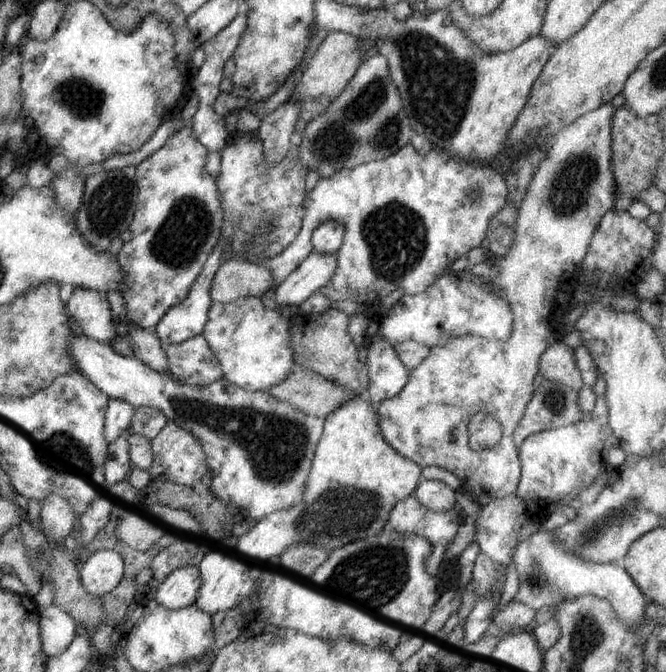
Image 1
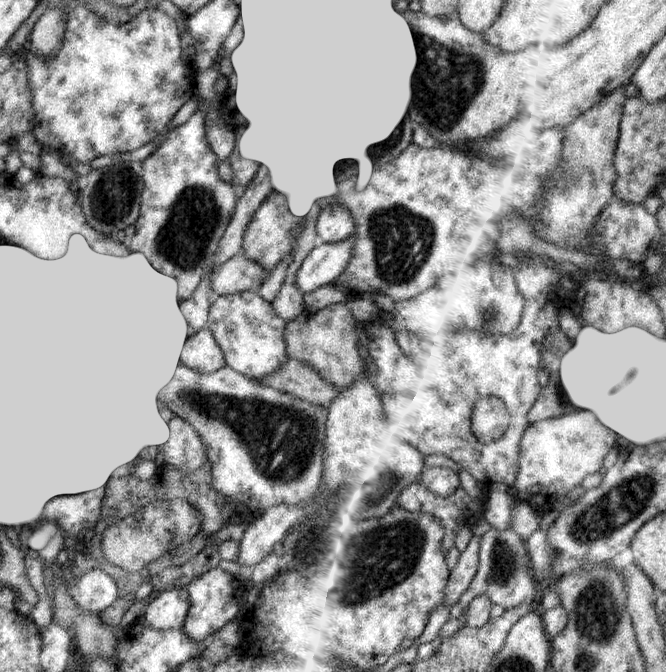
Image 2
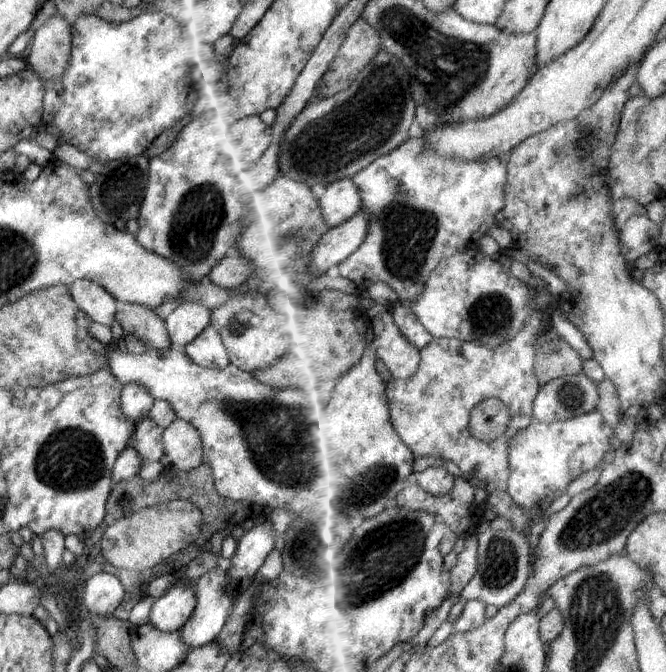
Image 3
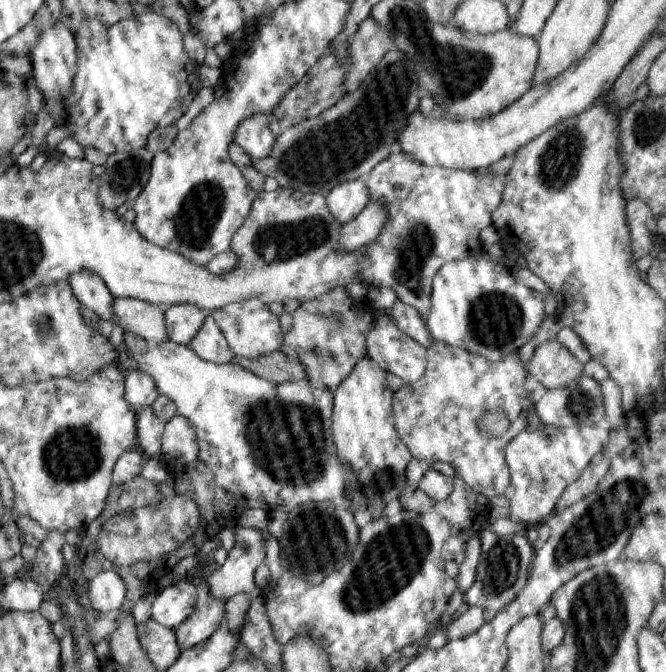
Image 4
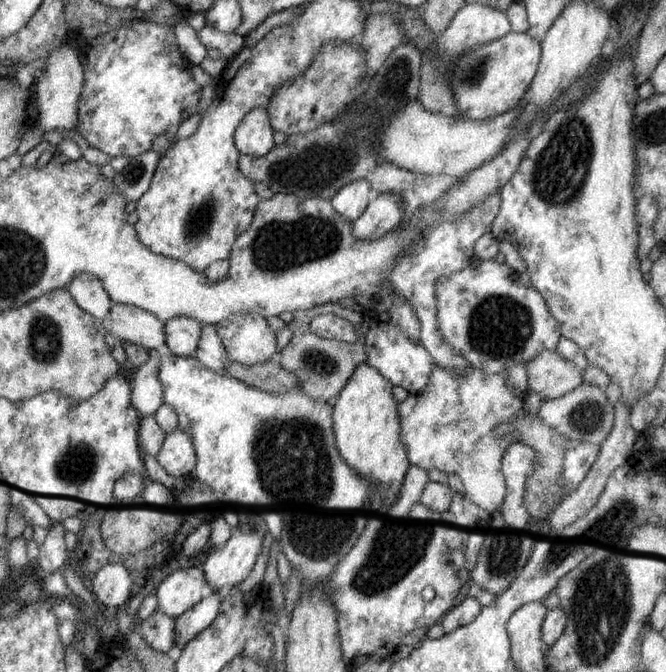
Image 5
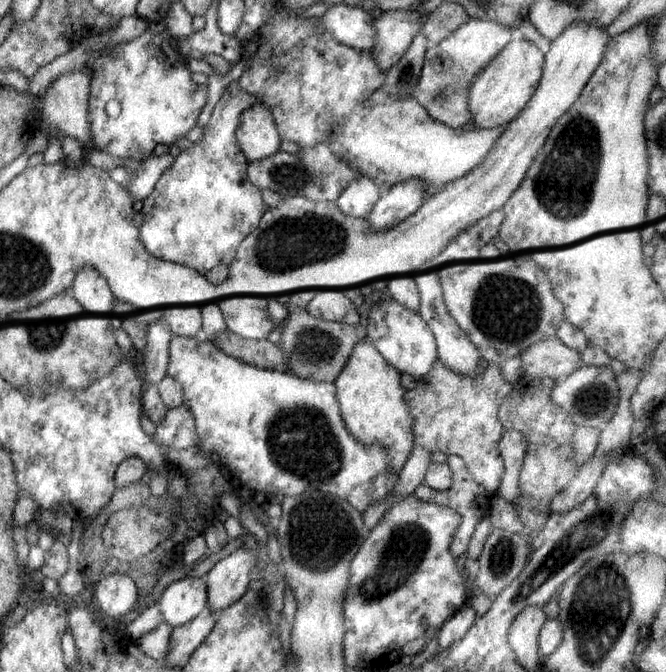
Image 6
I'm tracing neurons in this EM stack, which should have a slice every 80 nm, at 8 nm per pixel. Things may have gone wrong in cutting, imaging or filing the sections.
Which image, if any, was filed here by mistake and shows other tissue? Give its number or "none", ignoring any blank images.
none

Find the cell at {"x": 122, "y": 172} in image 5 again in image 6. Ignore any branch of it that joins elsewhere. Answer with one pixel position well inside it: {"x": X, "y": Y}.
{"x": 143, "y": 182}

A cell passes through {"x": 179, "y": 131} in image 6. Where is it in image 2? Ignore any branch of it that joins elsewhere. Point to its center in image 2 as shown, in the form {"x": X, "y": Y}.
{"x": 112, "y": 89}

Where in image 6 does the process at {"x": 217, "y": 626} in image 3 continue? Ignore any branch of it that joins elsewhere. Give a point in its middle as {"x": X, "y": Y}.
{"x": 185, "y": 640}

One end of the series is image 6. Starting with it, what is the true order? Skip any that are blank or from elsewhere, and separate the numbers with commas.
6, 5, 4, 3, 2, 1

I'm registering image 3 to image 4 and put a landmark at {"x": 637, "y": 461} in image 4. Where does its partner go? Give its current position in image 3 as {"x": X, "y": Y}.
{"x": 636, "y": 456}

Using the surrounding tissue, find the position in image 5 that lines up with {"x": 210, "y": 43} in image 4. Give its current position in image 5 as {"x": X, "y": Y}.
{"x": 210, "y": 46}

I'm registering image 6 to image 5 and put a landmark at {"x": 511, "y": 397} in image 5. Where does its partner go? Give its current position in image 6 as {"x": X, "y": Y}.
{"x": 511, "y": 381}

